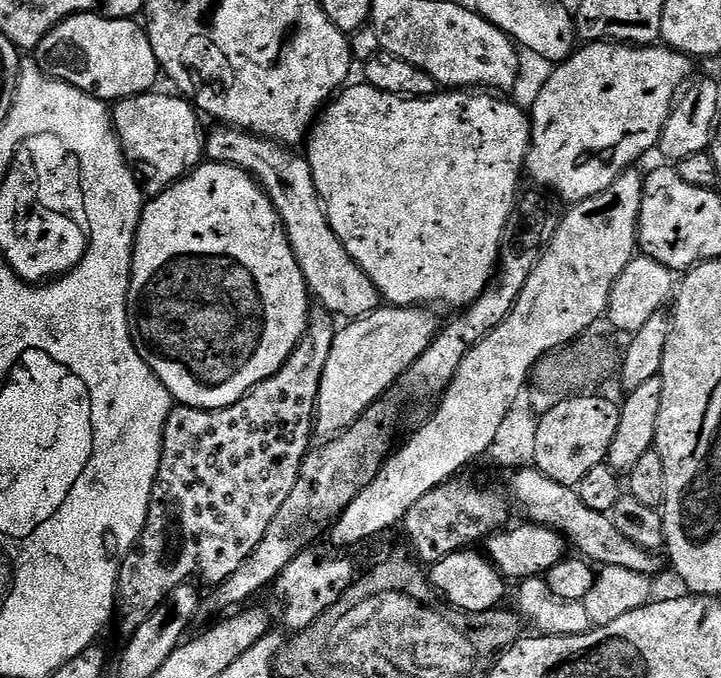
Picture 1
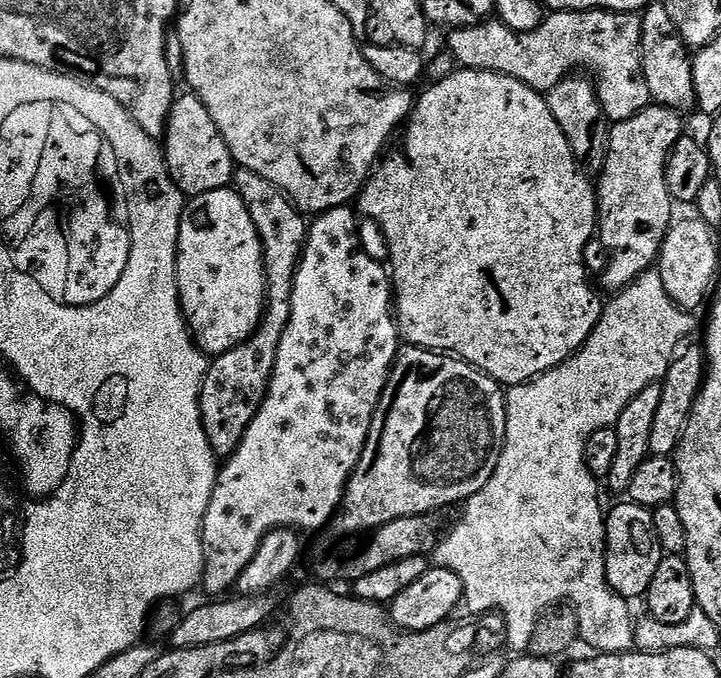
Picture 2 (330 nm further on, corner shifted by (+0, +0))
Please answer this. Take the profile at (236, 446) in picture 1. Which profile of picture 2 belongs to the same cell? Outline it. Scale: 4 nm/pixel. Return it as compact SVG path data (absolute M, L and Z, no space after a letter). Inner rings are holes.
M237 167L234 172L234 190L240 196L250 214L250 222L254 222L256 233L260 239L260 250L264 257L264 314L256 333L249 340L226 350L209 363L208 373L200 387L200 417L206 438L217 457L227 458L240 445L242 434L246 432L254 414L260 409L264 395L268 393L268 380L272 377L274 362L277 358L278 342L290 320L290 302L292 301L292 282L296 277L296 267L300 265L300 256L304 253L304 243L310 227L305 213L299 212L284 193L279 192L266 178L254 174L250 170Z

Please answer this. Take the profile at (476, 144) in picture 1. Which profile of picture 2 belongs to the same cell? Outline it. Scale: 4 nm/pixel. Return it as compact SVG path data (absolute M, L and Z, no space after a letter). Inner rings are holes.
M473 68L454 70L449 76L439 77L421 96L413 103L411 113L406 121L408 133L404 136L404 152L396 152L393 156L385 155L377 163L373 173L364 183L364 189L360 191L358 197L358 212L361 217L373 220L378 227L384 231L384 236L388 239L388 260L390 265L390 279L394 289L394 315L396 327L400 329L400 335L413 348L427 348L433 352L441 354L451 354L470 364L484 375L496 381L501 386L511 386L514 384L525 384L527 380L532 380L535 376L540 376L543 372L548 372L551 368L557 368L563 360L569 360L576 351L580 349L588 340L588 335L596 329L596 324L602 315L602 300L596 297L596 292L592 289L592 284L588 281L588 272L584 269L584 247L588 243L593 243L598 232L598 217L596 215L596 190L593 181L587 180L580 171L581 165L574 158L570 150L570 142L566 142L566 134L562 134L562 126L554 122L554 114L550 114L550 106L547 99L541 93L536 92L530 86L518 82L514 78L504 76L500 72L476 72Z

